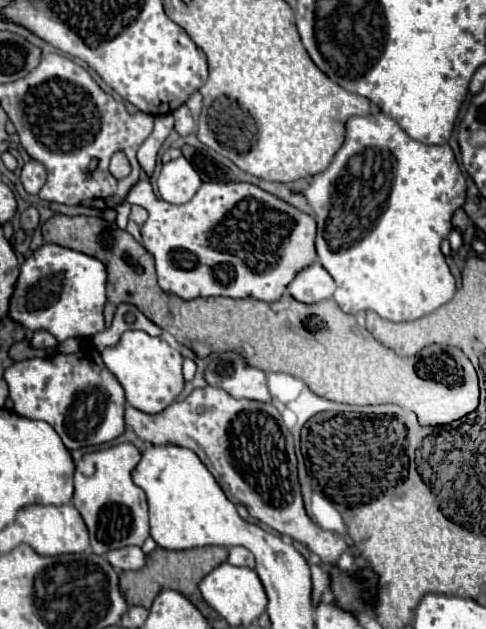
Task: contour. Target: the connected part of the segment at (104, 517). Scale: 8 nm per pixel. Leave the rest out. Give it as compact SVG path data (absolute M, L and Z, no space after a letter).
M117 444L97 452L87 452L77 462L73 506L89 528L91 548L95 554L107 554L109 550L125 546L141 546L149 536L145 492L131 480L131 470L139 460L141 452L133 444Z

